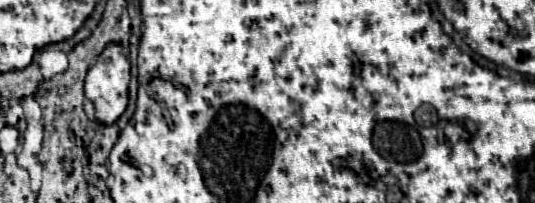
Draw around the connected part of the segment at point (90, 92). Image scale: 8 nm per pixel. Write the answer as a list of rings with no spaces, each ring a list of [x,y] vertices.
[[[119,44],[107,46],[107,50],[103,50],[103,54],[99,54],[95,66],[91,66],[91,70],[87,72],[87,78],[85,78],[85,96],[95,106],[95,120],[97,122],[111,126],[125,112],[127,102],[129,102],[129,94],[127,94],[129,78],[131,78],[129,60],[121,52],[121,46]]]

